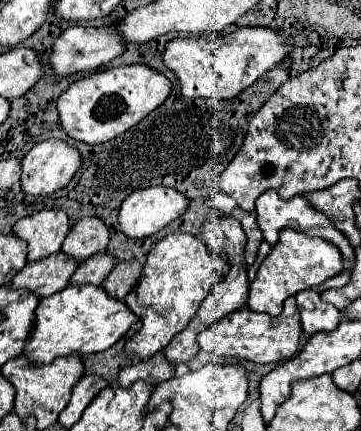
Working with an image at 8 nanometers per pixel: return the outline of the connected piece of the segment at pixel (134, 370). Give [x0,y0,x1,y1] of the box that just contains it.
[119,352,175,388]

